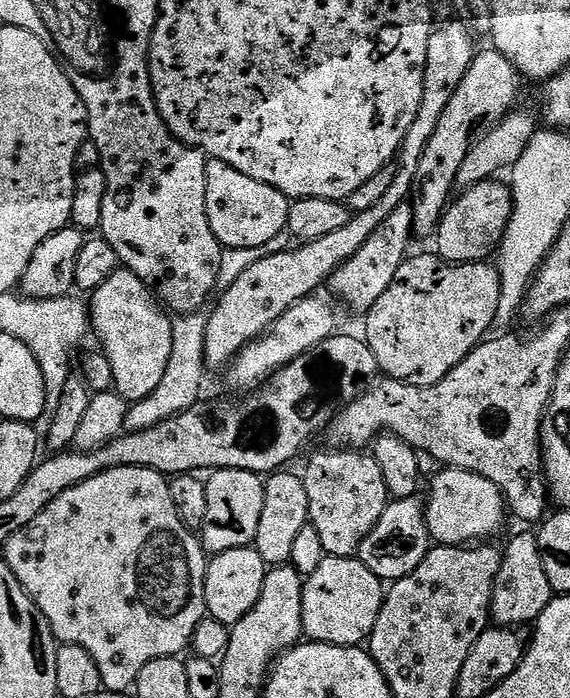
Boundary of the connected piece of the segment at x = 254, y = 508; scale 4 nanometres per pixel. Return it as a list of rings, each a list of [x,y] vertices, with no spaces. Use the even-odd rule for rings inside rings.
[[[217,468],[206,480],[206,514],[204,525],[198,530],[202,537],[205,553],[215,554],[226,550],[247,548],[255,541],[258,534],[258,518],[262,518],[262,502],[264,501],[264,480],[255,472],[238,470],[237,468]]]

